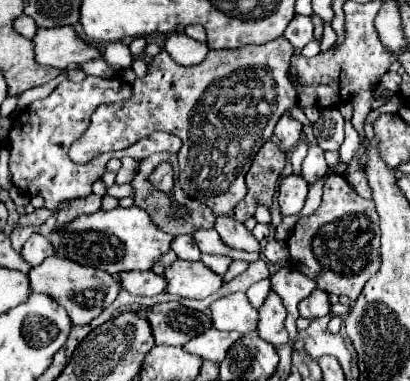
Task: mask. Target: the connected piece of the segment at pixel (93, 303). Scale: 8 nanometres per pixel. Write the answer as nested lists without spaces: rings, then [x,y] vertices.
[[[52,255],[52,257],[44,259],[40,265],[32,267],[28,273],[28,279],[30,279],[32,291],[46,293],[58,301],[68,311],[74,325],[90,323],[94,317],[100,315],[100,311],[104,307],[108,307],[116,299],[116,295],[120,291],[118,279],[114,279],[112,275],[108,275],[100,269],[94,269],[94,267],[76,265],[74,261],[62,259],[58,255]]]

